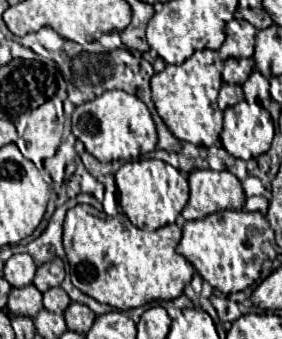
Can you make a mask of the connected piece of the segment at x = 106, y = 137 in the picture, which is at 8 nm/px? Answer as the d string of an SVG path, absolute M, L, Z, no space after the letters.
M109 90L91 102L85 102L73 112L73 134L85 144L85 150L99 162L135 160L157 146L157 130L147 106L133 94Z

